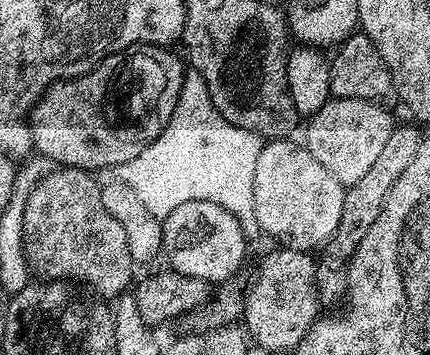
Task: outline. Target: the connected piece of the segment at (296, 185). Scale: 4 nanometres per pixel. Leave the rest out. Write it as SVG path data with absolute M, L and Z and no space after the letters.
M290 138L269 139L261 145L257 167L254 168L254 216L257 217L260 230L278 240L279 245L309 253L331 241L344 211L346 188L334 179L303 143L292 141Z

